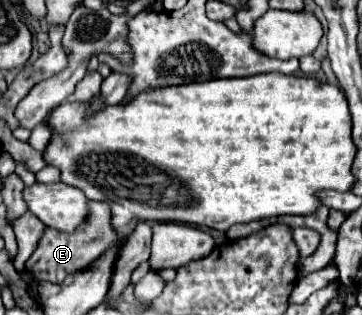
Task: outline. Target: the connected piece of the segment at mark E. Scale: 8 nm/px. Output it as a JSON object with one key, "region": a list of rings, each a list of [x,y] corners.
{"region":[[[88,201],[86,221],[82,225],[78,225],[78,229],[74,229],[72,233],[62,233],[62,231],[50,229],[50,227],[44,229],[36,251],[26,261],[26,269],[32,273],[34,279],[50,281],[50,283],[64,281],[68,275],[88,269],[98,257],[102,257],[118,241],[118,233],[110,221],[112,221],[112,211],[106,201]]]}

